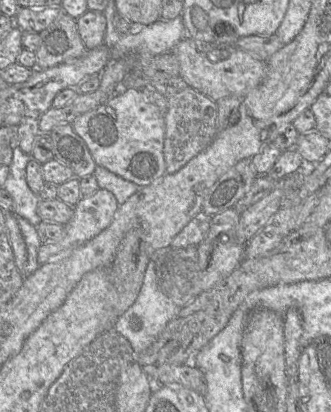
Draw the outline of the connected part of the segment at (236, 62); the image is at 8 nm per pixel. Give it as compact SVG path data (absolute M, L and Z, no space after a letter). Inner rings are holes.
M185 36L171 50L180 65L180 77L187 85L208 96L215 102L230 96L244 97L257 87L266 75L266 61L261 61L249 53L237 48L229 47L229 57L223 61L212 62L208 56L197 48L195 41Z

